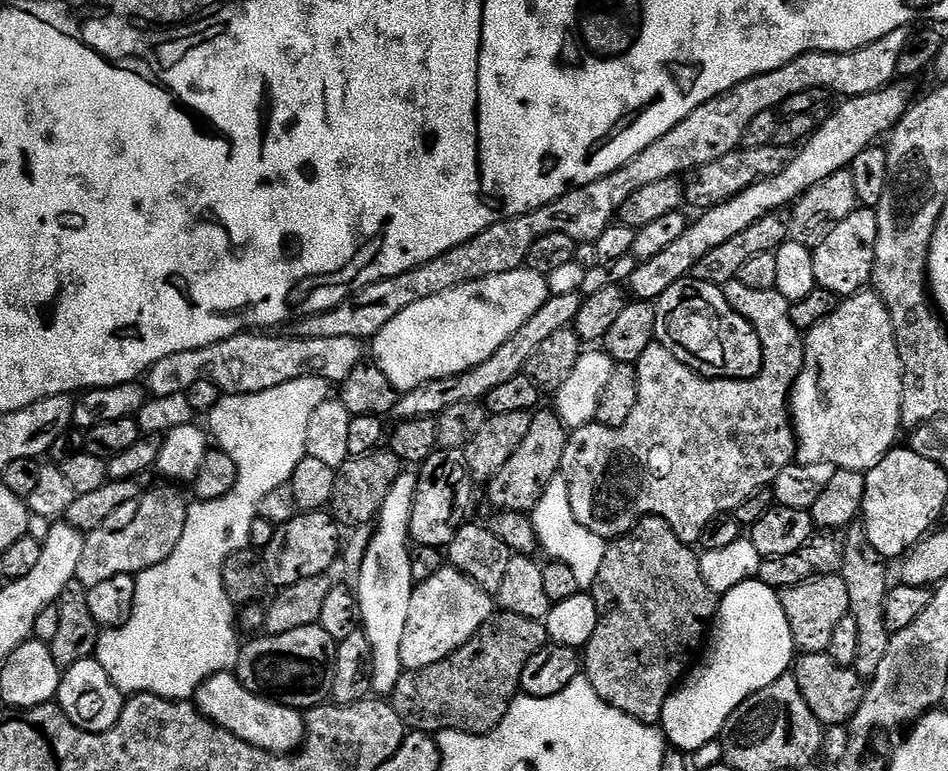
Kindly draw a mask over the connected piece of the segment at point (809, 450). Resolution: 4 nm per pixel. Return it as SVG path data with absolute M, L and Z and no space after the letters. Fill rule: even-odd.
M861 290L855 296L841 299L836 309L826 319L818 322L813 328L807 329L804 336L804 369L800 371L800 377L792 385L790 397L790 423L796 433L796 460L801 464L813 464L814 462L830 462L837 468L854 470L855 472L868 473L886 453L897 447L896 435L902 432L900 422L900 406L902 404L902 362L898 358L898 346L894 338L894 326L890 322L890 314L882 302L882 298L872 290Z

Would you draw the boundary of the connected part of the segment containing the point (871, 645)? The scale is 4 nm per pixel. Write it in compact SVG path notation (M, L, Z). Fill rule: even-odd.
M857 522L847 529L844 536L844 557L839 575L846 582L846 594L850 594L849 613L858 626L858 658L854 665L861 678L871 678L878 674L878 665L886 654L889 633L886 630L886 614L884 603L888 597L890 581L885 557L870 546L870 538L866 534L863 523Z

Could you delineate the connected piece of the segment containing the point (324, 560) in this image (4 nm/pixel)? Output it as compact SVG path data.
M328 510L300 512L290 522L279 525L270 538L270 546L262 549L262 559L266 566L266 578L273 589L289 588L306 578L323 576L340 552L341 525L332 519Z

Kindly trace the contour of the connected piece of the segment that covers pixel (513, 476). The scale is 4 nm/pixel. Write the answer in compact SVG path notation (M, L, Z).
M537 411L530 422L530 430L526 438L522 438L522 446L514 450L510 462L498 470L498 474L492 480L487 481L488 500L493 504L493 509L502 512L532 513L538 506L546 486L560 472L564 451L568 445L569 429L565 428L563 422L555 411Z

